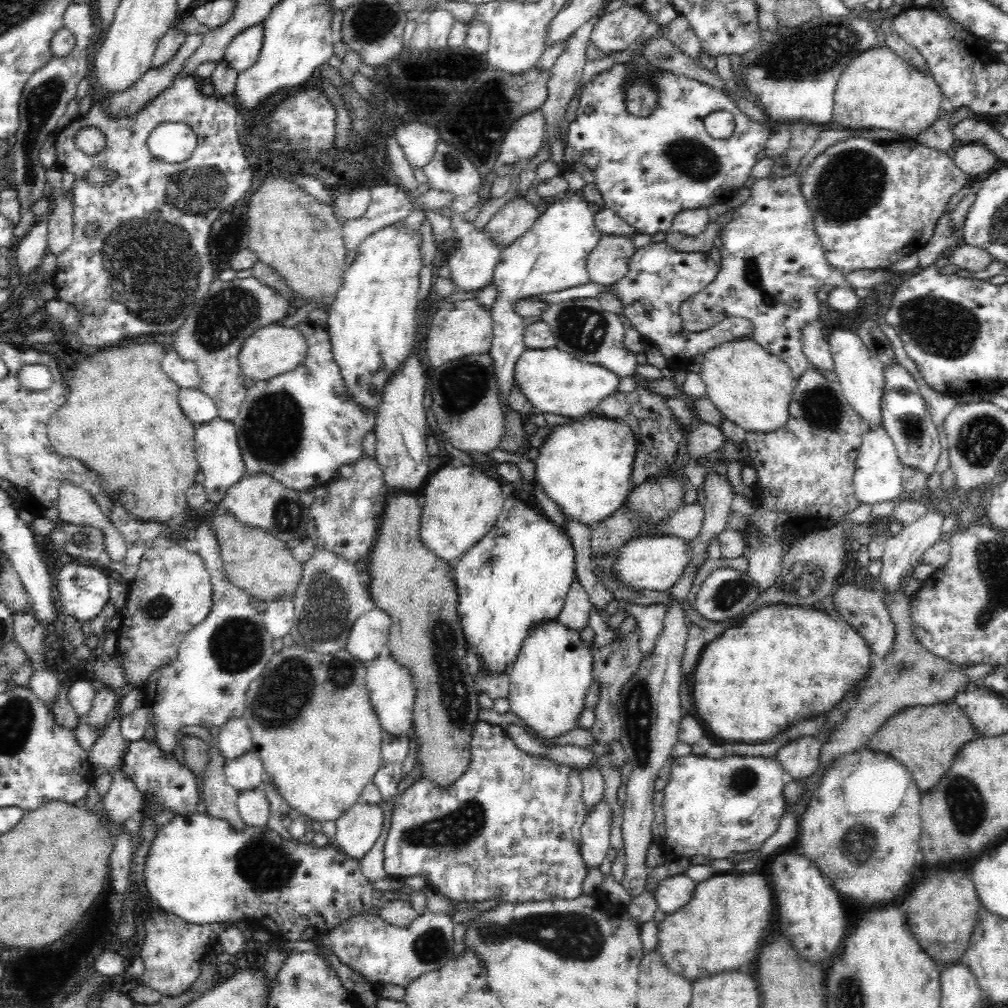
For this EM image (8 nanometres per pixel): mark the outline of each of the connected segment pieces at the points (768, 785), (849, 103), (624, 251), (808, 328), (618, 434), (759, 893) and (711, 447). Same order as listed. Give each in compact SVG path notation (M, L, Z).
M703 755L678 757L671 764L669 781L663 789L662 808L666 816L666 846L674 850L678 858L703 857L706 859L728 858L736 852L758 850L763 842L776 832L786 809L783 796L787 775L776 758L756 756L724 756L714 759Z
M888 46L870 48L849 62L848 68L840 74L836 84L832 122L846 128L872 128L892 130L900 135L916 138L920 132L930 128L939 119L940 110L946 104L940 87L930 72L916 70L906 64Z
M602 235L587 258L590 282L611 286L623 279L635 250L633 237Z
M820 320L808 322L801 331L803 353L809 362L820 370L834 372L833 358L828 341L824 340L823 324Z
M586 415L573 419L571 423L552 427L554 430L548 434L546 442L534 452L535 479L566 517L594 528L620 509L632 490L630 477L636 450L634 435L625 422L603 416L591 418Z
M717 873L698 882L688 904L658 922L656 948L660 951L660 956L663 956L663 960L674 972L683 974L692 982L706 974L739 971L742 967L748 967L748 962L754 962L759 954L760 946L765 942L764 936L769 934L768 926L774 918L772 891L764 874L724 876L722 873Z
M701 421L696 429L690 428L687 434L688 458L706 463L707 454L720 448L720 443L726 439L720 428Z

